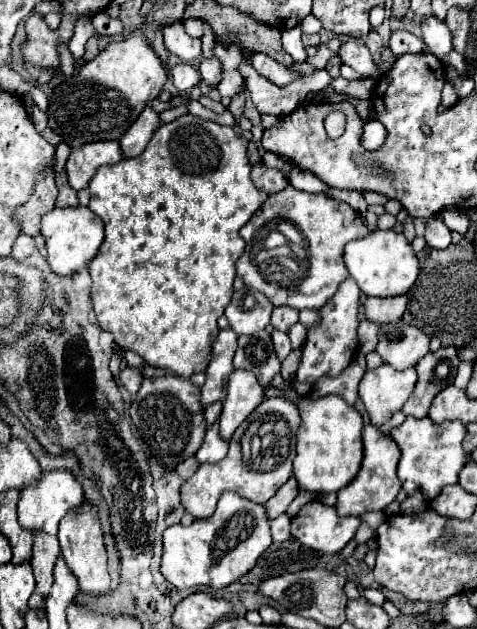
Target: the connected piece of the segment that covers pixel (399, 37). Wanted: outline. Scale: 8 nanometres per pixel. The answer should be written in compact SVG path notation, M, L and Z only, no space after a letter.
M398 30L398 32L392 32L392 44L390 44L392 52L396 58L400 58L402 54L406 52L430 52L428 46L424 44L424 40L420 40L418 36L414 36L412 32L406 32L406 30Z

